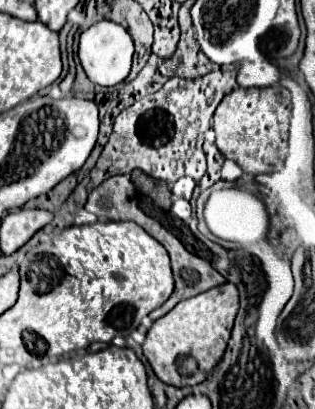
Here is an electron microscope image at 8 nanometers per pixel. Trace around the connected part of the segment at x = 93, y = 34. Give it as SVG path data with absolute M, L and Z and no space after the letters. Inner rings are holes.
M103 19L93 23L89 29L85 29L79 35L79 61L87 73L87 77L103 87L113 87L121 81L125 81L125 77L131 71L131 57L133 57L133 39L127 33L125 27L121 27L115 21Z

